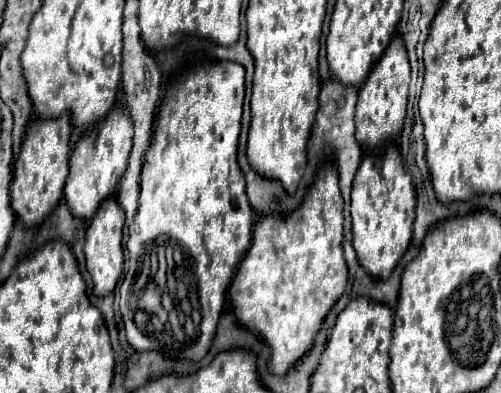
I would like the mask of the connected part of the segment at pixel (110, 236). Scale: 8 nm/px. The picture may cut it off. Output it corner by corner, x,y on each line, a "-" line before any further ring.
111,197
105,203
101,203
99,211
95,213
95,217
91,219
91,225
87,229
85,259
87,259
87,271
91,273
91,279
93,279
93,293
97,297
111,295
121,273
123,273
123,261
125,261
123,259
123,247
121,247
123,221
125,221
125,213
121,211
119,203

